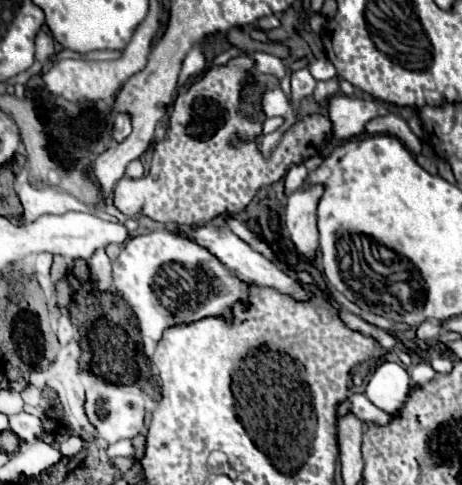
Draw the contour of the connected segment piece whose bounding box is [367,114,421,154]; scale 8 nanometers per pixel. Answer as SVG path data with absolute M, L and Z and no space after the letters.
M387 114L387 116L379 116L377 120L371 120L367 124L367 132L369 134L395 136L395 138L399 138L409 148L411 154L419 154L421 152L419 138L411 132L411 128L407 126L407 122L401 120L397 114Z

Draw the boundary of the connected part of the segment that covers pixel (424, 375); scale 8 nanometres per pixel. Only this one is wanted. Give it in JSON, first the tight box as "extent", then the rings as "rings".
{"extent":[411,362,435,386],"rings":[[[421,362],[421,364],[417,364],[415,368],[413,368],[413,372],[411,372],[411,378],[413,378],[413,382],[417,384],[417,386],[421,386],[421,384],[427,384],[427,382],[431,382],[433,378],[435,378],[435,370],[431,368],[431,364],[425,364],[425,362]]]}

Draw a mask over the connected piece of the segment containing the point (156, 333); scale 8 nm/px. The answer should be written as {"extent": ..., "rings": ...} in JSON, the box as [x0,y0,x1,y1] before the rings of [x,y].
{"extent":[113,230,247,342],"rings":[[[155,230],[131,238],[113,262],[113,282],[115,290],[133,308],[141,334],[151,336],[155,342],[169,324],[199,320],[201,316],[223,316],[231,312],[237,322],[245,310],[245,304],[237,302],[247,300],[245,282],[233,270],[223,268],[205,248],[169,230]]]}

